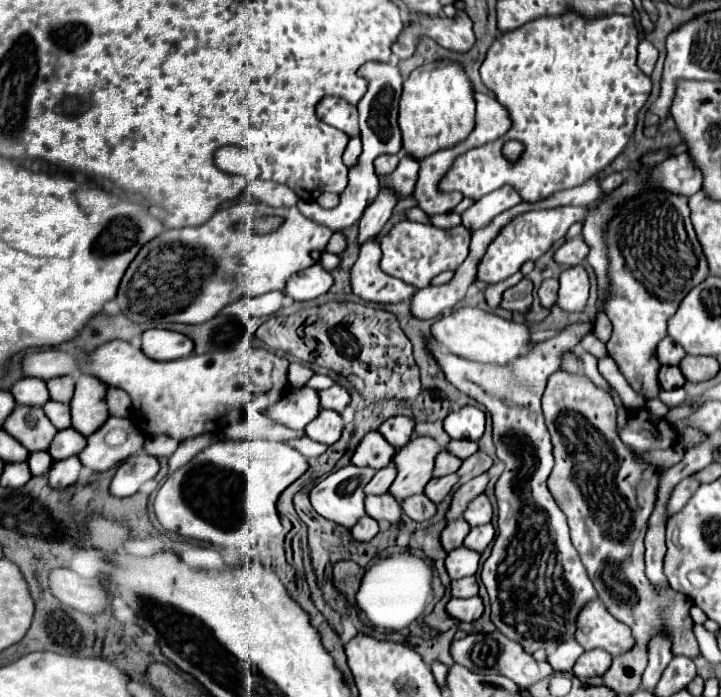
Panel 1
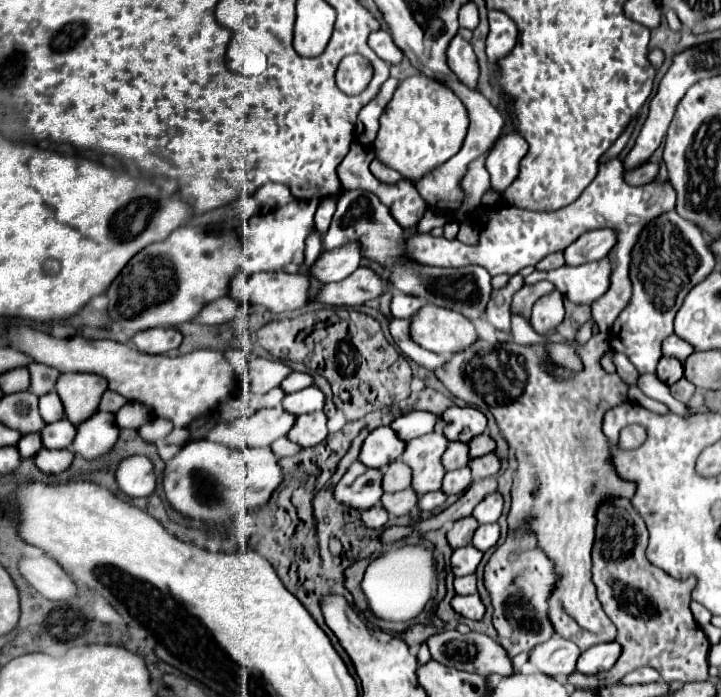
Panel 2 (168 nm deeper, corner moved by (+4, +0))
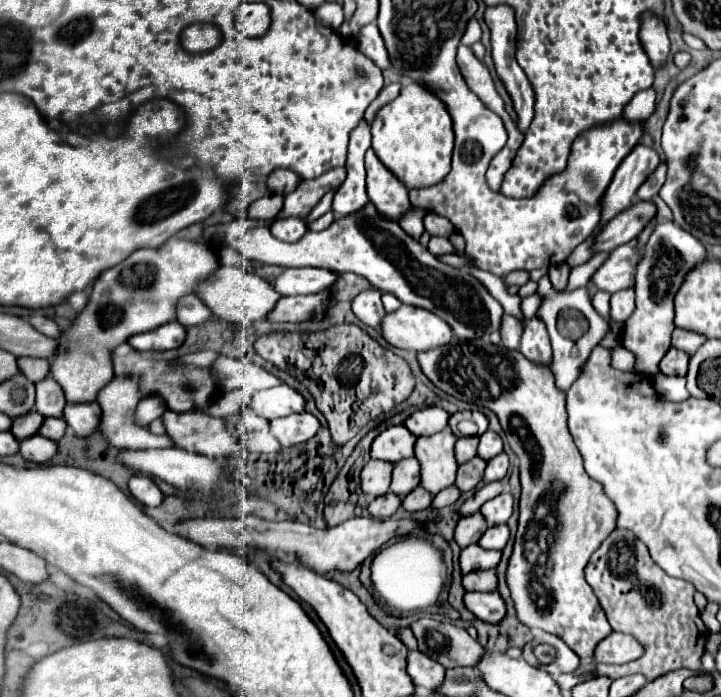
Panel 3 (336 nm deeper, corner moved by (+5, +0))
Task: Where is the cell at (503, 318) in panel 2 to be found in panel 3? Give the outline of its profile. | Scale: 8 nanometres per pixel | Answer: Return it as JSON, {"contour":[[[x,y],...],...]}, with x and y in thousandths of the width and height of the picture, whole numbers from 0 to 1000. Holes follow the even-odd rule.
{"contour":[[[698,452],[695,458],[695,489],[703,501],[720,501],[720,486],[725,478],[725,463],[720,463],[709,452]]]}

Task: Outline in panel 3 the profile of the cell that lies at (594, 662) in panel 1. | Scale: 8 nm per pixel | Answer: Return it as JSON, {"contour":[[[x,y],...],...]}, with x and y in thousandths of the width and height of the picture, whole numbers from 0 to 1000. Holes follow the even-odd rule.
{"contour":[[[847,908],[825,928],[822,948],[861,954],[861,951],[881,948],[883,943],[889,943],[889,937],[892,937],[892,928],[883,923],[881,914],[867,908]]]}

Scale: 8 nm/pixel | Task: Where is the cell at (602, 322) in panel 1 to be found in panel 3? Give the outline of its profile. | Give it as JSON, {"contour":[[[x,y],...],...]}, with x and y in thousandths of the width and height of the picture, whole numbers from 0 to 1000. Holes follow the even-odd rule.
{"contour":[[[628,484],[623,495],[589,504],[578,509],[581,524],[587,535],[595,541],[595,547],[628,567],[637,575],[656,578],[681,587],[703,624],[706,641],[720,656],[720,679],[723,679],[723,716],[720,716],[720,756],[714,768],[714,782],[709,802],[703,808],[703,842],[709,848],[709,859],[714,865],[717,885],[725,897],[736,902],[753,902],[764,911],[778,914],[806,945],[817,945],[822,940],[822,931],[831,920],[836,920],[839,911],[847,908],[847,897],[839,885],[836,871],[831,868],[820,839],[811,834],[811,811],[817,808],[820,796],[828,791],[834,776],[853,759],[856,753],[856,727],[845,713],[839,713],[839,704],[834,702],[834,693],[822,690],[809,670],[809,656],[789,621],[786,610],[786,564],[778,561],[770,552],[770,538],[761,524],[739,524],[739,518],[728,515],[723,504],[700,501],[698,495],[684,495],[673,486],[637,486]],[[756,808],[756,816],[750,816],[750,834],[756,834],[756,842],[742,831],[739,822],[745,822],[742,813],[750,813]]]}

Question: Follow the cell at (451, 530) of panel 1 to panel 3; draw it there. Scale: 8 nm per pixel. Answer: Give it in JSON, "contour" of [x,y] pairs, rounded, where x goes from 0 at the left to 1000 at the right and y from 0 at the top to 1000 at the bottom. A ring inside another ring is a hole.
{"contour":[[[667,736],[639,742],[634,747],[634,756],[631,756],[631,776],[642,788],[642,785],[648,785],[653,779],[662,779],[664,770],[673,765],[673,759],[675,759],[675,750],[673,750]]]}

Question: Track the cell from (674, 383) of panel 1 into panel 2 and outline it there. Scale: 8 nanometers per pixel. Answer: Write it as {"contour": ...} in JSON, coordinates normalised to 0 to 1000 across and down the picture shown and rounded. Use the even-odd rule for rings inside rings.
{"contour":[[[918,512],[913,521],[913,544],[921,547],[924,552],[935,552],[938,547],[943,547],[949,538],[946,521],[935,512]]]}

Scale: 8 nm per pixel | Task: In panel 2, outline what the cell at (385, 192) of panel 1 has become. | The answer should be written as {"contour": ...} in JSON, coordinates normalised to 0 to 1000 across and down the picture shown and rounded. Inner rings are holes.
{"contour":[[[491,349],[477,352],[474,357],[463,357],[458,363],[447,363],[430,383],[427,395],[444,406],[463,406],[491,392],[497,380],[499,380],[499,363],[497,349]]]}

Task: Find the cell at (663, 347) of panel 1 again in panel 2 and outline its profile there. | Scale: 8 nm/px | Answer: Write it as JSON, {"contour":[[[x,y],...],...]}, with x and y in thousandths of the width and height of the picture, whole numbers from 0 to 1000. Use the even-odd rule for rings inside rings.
{"contour":[[[929,481],[918,495],[918,506],[924,512],[938,512],[940,518],[951,518],[951,512],[963,506],[963,498],[954,489],[943,486],[940,481]]]}

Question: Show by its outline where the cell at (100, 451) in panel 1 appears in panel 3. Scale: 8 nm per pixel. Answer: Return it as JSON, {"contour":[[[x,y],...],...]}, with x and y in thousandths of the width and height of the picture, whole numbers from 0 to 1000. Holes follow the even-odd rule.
{"contour":[[[115,578],[115,581],[93,581],[87,601],[101,615],[101,621],[112,630],[126,627],[140,607],[140,584],[132,578]]]}

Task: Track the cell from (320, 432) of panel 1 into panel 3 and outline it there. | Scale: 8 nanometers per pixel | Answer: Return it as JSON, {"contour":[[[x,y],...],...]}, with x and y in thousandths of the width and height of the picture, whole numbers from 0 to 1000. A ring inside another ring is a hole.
{"contour":[[[415,593],[415,595],[401,595],[393,601],[379,601],[373,610],[373,618],[387,630],[393,641],[406,641],[437,627],[442,613],[445,607],[437,595]]]}

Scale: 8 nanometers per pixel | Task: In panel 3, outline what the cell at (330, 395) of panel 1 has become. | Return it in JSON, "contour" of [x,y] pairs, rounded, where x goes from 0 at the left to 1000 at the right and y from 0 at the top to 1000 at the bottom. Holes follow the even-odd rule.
{"contour":[[[387,552],[354,564],[348,575],[348,590],[368,601],[387,601],[404,593],[423,590],[423,570],[401,552]]]}

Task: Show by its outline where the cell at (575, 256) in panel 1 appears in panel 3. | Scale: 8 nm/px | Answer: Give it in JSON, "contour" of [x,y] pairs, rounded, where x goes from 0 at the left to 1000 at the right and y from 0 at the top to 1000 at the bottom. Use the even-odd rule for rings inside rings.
{"contour":[[[881,288],[872,300],[861,303],[856,311],[850,311],[850,317],[842,317],[839,326],[834,326],[822,363],[847,363],[859,352],[872,349],[889,334],[908,306],[911,297],[903,288]]]}

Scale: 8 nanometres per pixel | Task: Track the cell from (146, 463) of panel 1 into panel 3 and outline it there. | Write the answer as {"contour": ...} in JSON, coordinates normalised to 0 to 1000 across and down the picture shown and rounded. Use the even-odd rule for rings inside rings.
{"contour":[[[198,679],[184,681],[179,687],[179,704],[193,722],[207,725],[207,727],[218,727],[226,719],[226,707],[221,704],[221,699],[212,693],[209,684],[204,684]]]}

